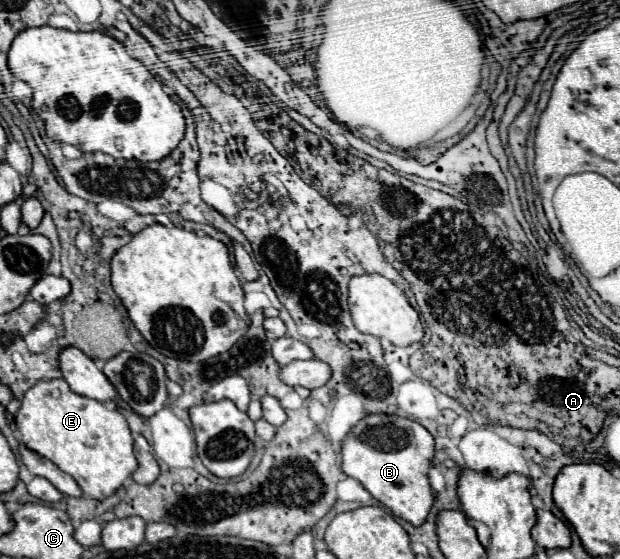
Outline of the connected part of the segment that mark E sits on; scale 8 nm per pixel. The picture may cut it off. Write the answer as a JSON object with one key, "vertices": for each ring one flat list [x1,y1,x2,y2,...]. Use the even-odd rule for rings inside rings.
{"vertices":[[62,378,42,380,24,394,20,412,16,414,20,442,70,474,86,496,102,500,114,494,138,468,128,422,112,408,106,402,72,392]]}

